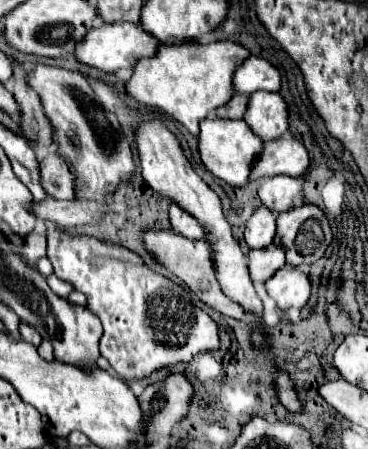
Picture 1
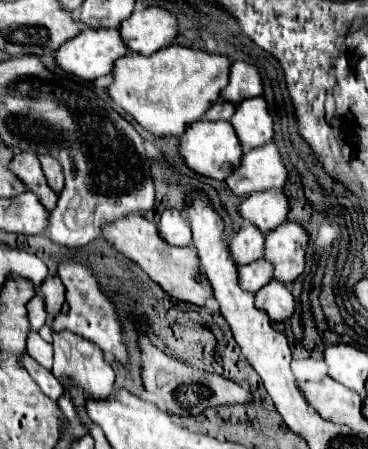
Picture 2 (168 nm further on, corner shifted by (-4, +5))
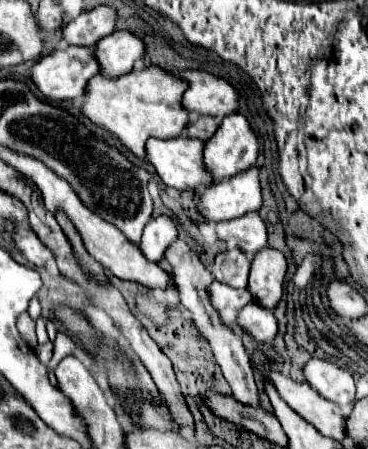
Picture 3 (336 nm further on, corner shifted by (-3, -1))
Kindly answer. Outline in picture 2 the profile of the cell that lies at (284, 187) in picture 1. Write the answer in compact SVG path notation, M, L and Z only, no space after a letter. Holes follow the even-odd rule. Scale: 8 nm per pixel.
M252 192L236 208L238 214L250 224L258 226L264 234L278 228L286 220L288 200L282 192Z

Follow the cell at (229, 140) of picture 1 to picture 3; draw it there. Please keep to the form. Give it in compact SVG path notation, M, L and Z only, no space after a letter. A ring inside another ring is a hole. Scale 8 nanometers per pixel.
M177 136L177 138L169 138L169 140L149 138L149 142L147 142L147 158L153 164L155 172L167 186L171 186L179 192L197 190L199 186L213 186L215 180L203 162L203 150L205 150L205 140L189 138L189 136Z

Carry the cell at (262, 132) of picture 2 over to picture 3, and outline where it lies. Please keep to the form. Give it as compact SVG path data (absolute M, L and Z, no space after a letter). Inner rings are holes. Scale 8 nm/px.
M229 114L213 138L205 144L205 164L215 176L215 182L231 178L257 162L259 140L249 120L243 114Z

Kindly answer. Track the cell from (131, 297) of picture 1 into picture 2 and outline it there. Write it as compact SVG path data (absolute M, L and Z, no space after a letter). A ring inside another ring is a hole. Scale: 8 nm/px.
M62 262L58 276L66 288L66 302L70 304L70 312L68 316L56 316L52 322L52 330L54 332L62 332L62 330L70 330L94 344L100 344L100 348L104 352L112 352L120 362L126 362L126 348L122 344L122 330L120 330L120 322L114 310L114 304L110 300L110 296L100 288L96 276L80 262Z

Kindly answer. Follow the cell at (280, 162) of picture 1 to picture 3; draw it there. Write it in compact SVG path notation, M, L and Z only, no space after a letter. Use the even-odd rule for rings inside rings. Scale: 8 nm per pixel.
M251 166L243 174L217 182L205 190L199 200L199 212L207 220L231 220L239 218L249 210L259 210L263 206L259 168Z

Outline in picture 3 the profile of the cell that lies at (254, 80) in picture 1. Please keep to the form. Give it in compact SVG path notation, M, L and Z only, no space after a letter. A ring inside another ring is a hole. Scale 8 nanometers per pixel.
M183 70L181 76L189 82L183 104L189 112L223 118L239 108L239 90L225 78L205 70Z

